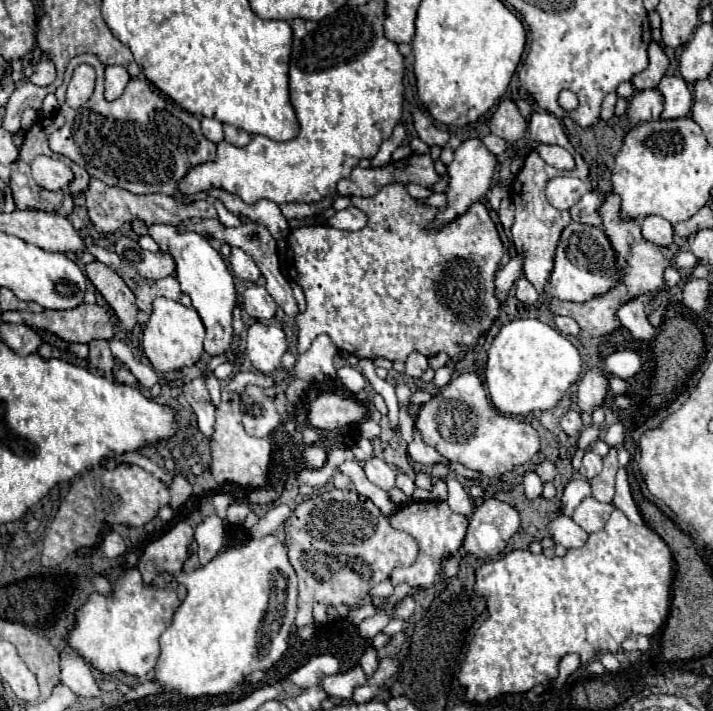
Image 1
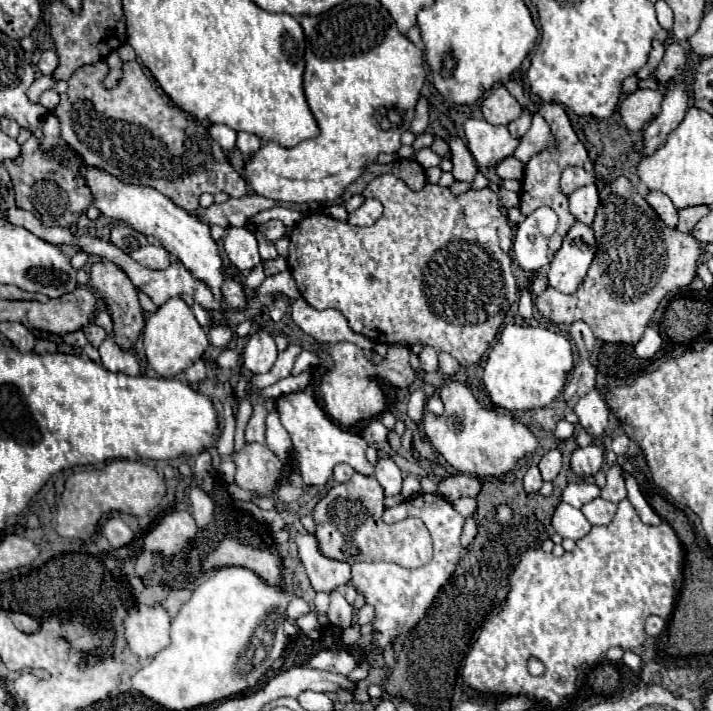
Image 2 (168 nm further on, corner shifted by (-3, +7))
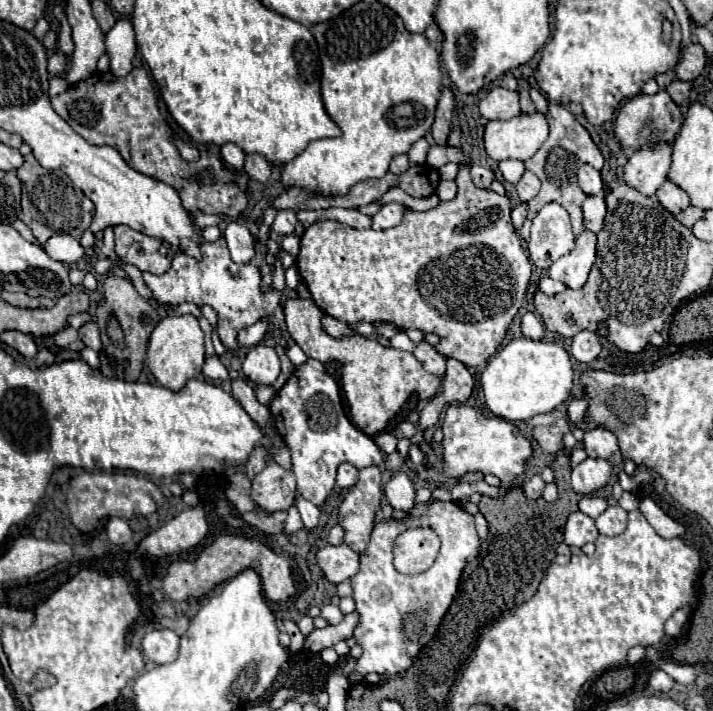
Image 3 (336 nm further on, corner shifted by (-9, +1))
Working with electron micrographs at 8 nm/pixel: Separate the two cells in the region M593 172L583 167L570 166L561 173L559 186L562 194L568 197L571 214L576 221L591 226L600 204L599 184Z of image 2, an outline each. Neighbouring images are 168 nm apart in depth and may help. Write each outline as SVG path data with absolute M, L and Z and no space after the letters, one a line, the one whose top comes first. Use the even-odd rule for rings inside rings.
M570 166L563 170L561 173L559 186L562 194L565 196L571 195L571 193L577 191L583 186L597 183L597 177L595 173L584 170L583 167Z
M597 183L589 184L568 196L570 212L575 216L576 221L581 221L588 226L593 224L600 204L599 188L600 186Z

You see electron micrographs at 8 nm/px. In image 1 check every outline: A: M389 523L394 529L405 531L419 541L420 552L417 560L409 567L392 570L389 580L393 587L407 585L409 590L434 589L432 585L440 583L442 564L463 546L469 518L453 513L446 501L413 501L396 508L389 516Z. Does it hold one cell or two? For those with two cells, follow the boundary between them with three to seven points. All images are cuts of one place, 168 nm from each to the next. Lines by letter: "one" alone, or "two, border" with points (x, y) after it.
A: one

